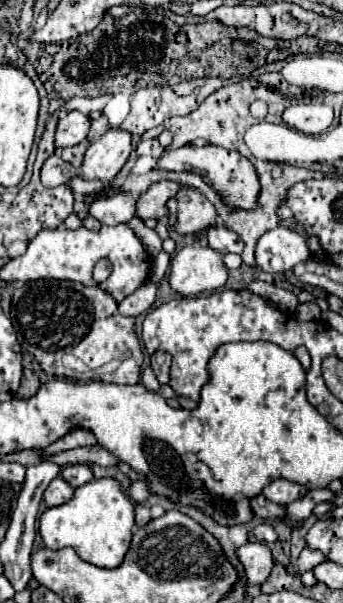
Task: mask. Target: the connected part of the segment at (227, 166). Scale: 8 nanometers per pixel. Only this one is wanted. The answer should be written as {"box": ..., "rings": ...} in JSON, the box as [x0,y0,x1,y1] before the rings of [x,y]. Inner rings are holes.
{"box":[157,145,259,211],"rings":[[[185,145],[179,149],[167,149],[161,159],[157,169],[165,169],[165,171],[191,171],[201,175],[217,193],[221,193],[223,203],[231,209],[243,209],[243,211],[251,211],[257,205],[257,197],[259,197],[259,177],[255,173],[255,167],[251,165],[251,161],[247,157],[243,157],[239,151],[229,151],[217,145],[207,145],[207,147],[197,147],[197,145]]]}

